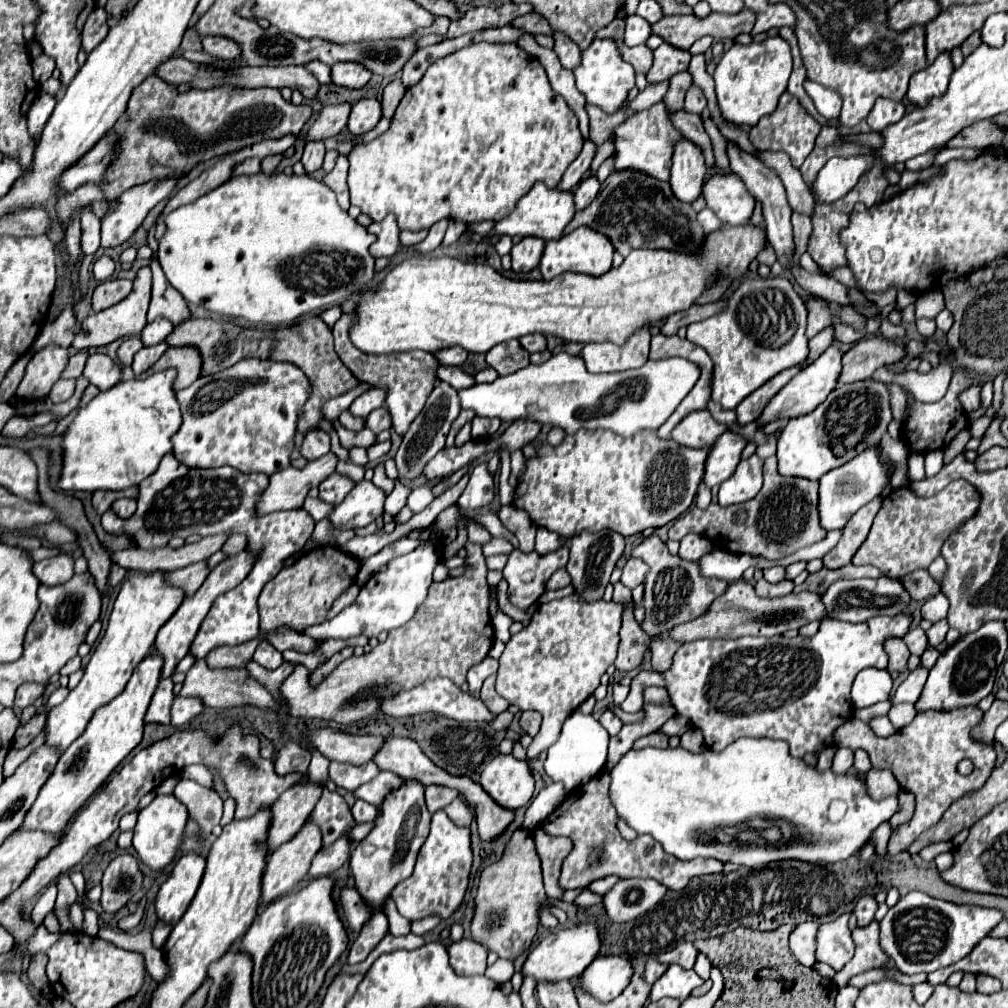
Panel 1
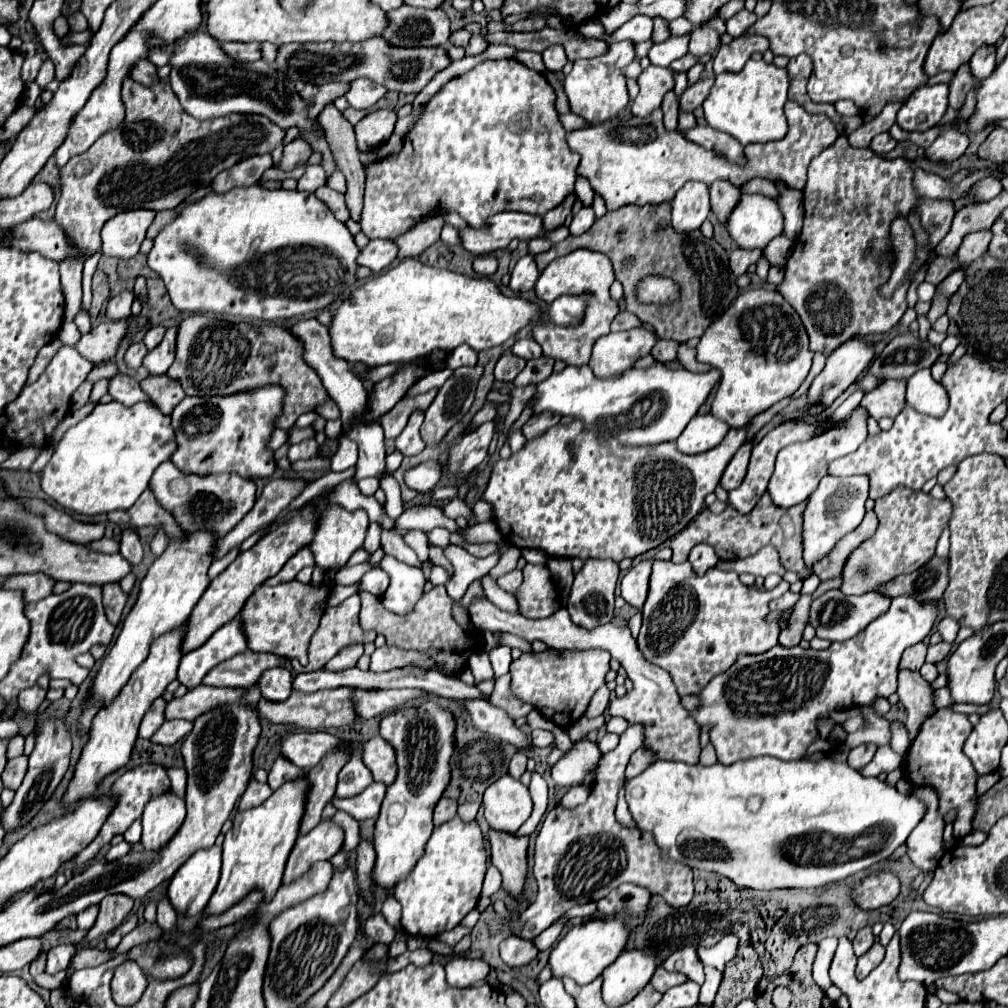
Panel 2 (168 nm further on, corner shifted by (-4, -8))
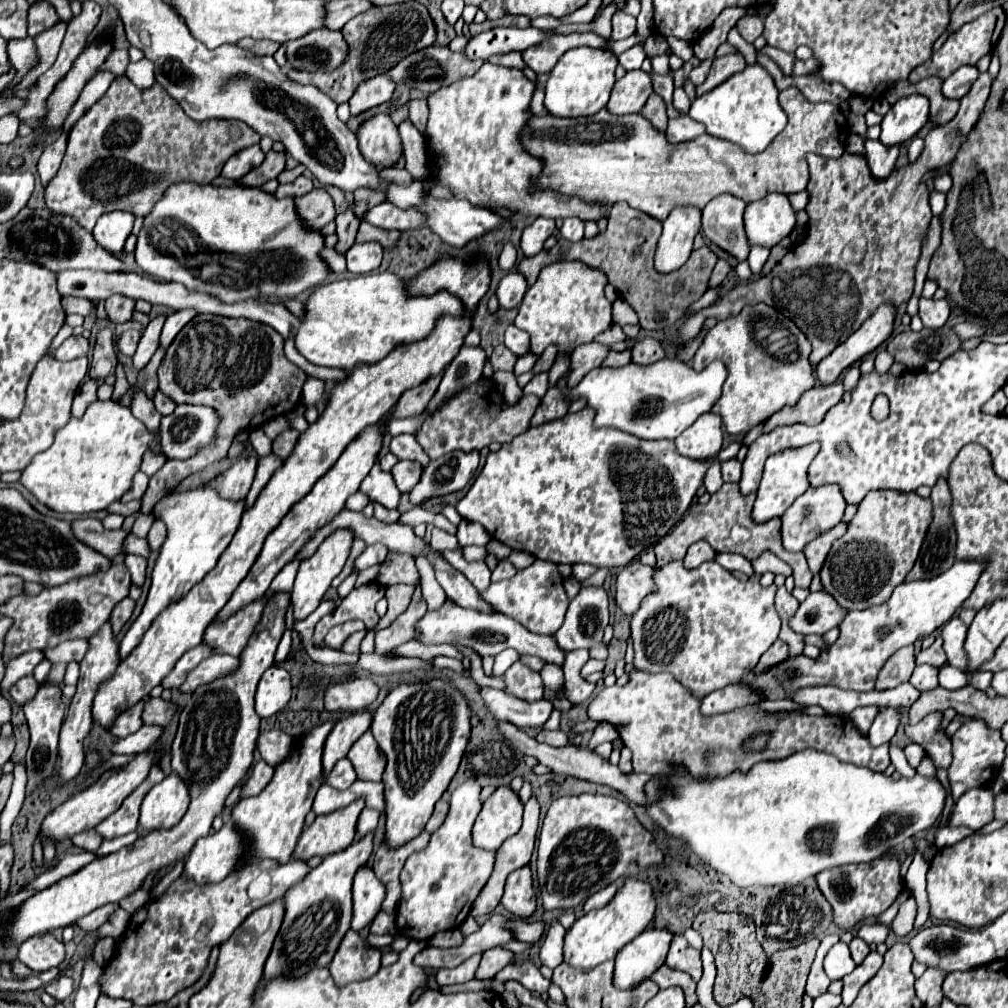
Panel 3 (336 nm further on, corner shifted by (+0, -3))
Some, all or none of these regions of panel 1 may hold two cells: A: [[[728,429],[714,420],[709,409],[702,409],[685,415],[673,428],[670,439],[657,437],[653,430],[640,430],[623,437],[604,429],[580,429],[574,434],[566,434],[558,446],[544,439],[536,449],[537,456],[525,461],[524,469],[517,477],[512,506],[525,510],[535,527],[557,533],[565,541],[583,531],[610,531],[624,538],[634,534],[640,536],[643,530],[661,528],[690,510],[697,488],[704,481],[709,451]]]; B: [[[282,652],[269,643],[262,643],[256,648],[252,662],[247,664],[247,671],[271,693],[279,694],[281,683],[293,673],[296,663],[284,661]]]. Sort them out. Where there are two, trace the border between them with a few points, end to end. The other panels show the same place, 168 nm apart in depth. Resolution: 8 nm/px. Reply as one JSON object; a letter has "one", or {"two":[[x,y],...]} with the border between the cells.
{"A":{"two":[[670,439],[689,447],[702,447],[705,444],[711,445]]},"B":{"two":[[252,661],[254,660],[265,670],[275,669],[284,661]]}}

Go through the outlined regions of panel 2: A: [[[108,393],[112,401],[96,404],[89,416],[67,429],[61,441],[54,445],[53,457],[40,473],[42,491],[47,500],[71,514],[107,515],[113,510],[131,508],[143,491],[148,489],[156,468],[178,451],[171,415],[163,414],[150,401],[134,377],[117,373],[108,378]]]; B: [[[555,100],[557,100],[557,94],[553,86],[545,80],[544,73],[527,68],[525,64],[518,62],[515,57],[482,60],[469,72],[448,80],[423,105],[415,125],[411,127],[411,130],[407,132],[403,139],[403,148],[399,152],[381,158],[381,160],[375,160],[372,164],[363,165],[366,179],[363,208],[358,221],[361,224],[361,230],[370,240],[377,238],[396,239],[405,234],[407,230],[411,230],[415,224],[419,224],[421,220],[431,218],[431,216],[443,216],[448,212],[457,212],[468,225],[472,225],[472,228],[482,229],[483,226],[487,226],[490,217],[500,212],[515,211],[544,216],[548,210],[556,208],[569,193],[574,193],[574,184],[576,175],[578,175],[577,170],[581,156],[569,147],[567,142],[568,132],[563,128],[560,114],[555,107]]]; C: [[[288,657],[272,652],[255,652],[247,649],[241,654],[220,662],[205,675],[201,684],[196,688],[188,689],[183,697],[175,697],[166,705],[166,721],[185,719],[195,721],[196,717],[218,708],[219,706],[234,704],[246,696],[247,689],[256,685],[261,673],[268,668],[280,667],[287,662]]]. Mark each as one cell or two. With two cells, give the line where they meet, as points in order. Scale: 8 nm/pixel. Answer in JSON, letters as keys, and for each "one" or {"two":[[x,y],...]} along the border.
{"A":{"two":[[112,400],[114,399],[125,405],[131,405],[142,400],[149,401]]},"B":"one","C":{"two":[[201,683],[213,686],[242,686],[246,689]]}}

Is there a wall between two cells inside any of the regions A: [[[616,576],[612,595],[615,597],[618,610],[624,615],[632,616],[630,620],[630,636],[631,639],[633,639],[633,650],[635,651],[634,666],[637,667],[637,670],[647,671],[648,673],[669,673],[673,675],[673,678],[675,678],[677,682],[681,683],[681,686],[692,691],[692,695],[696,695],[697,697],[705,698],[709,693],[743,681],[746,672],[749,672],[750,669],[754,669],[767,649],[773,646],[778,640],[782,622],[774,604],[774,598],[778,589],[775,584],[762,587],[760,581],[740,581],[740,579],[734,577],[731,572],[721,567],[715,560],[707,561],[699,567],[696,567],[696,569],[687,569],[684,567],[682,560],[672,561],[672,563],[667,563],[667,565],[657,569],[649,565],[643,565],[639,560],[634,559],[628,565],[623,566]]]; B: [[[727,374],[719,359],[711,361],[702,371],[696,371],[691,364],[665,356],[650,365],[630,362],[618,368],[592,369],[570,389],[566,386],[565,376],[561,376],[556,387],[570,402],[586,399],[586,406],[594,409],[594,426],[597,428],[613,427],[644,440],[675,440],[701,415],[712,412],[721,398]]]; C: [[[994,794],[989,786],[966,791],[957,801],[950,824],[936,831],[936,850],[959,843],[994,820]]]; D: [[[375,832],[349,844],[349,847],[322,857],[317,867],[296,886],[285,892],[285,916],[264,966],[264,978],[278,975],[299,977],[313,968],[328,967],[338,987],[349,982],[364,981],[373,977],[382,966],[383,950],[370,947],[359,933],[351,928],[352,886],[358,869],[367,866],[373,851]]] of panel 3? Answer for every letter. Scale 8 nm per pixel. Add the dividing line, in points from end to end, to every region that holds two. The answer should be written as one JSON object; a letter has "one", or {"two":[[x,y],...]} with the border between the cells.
{"A":{"two":[[656,568],[652,574],[656,590],[647,594],[642,599],[637,610],[631,615]]},"B":"one","C":{"two":[[950,825],[963,825],[974,831]]},"D":{"two":[[350,927],[344,933],[328,966]]}}

